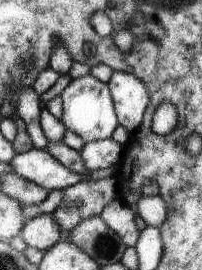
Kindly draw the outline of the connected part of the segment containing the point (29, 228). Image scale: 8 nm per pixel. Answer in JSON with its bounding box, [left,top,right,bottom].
[20,214,60,250]

